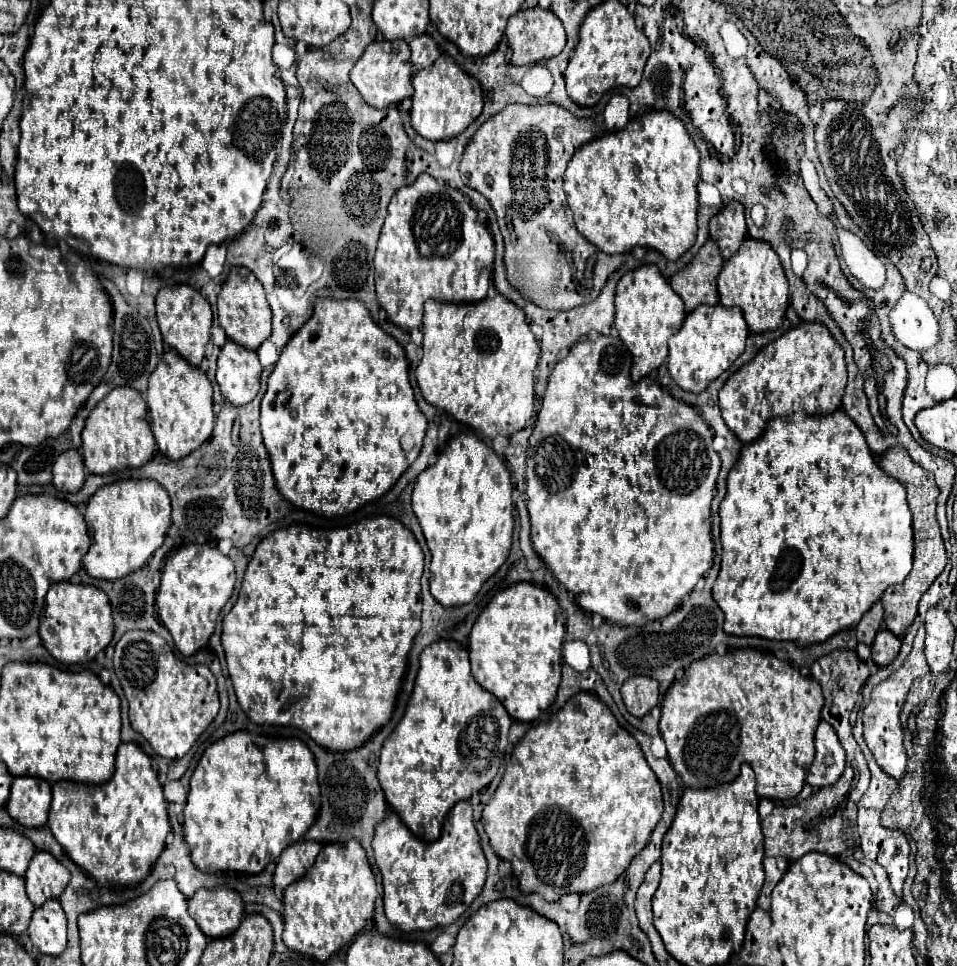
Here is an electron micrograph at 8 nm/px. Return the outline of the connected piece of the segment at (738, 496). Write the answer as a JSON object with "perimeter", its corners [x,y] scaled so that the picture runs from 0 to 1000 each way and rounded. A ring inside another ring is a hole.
{"perimeter":[[[881,423],[868,428],[868,430],[833,430],[833,432],[810,432],[806,438],[801,438],[801,446],[787,459],[781,459],[772,471],[772,479],[768,479],[768,483],[764,486],[764,492],[760,494],[760,512],[755,514],[753,519],[753,525],[751,525],[751,533],[753,533],[753,562],[755,562],[755,581],[753,581],[753,591],[751,591],[751,597],[745,606],[745,620],[749,622],[749,626],[753,628],[755,637],[758,637],[758,647],[755,651],[762,655],[762,657],[770,657],[770,659],[797,659],[797,661],[806,661],[806,664],[829,664],[831,668],[835,670],[841,670],[841,668],[847,668],[847,666],[860,666],[864,664],[868,657],[881,653],[881,651],[889,651],[898,645],[898,641],[902,639],[902,635],[921,620],[923,612],[929,608],[929,606],[935,606],[935,604],[944,604],[946,597],[950,595],[952,587],[954,587],[954,546],[952,546],[952,529],[950,529],[950,523],[946,519],[946,504],[941,498],[937,498],[935,494],[923,490],[923,486],[916,481],[910,465],[906,463],[904,454],[902,454],[902,448],[898,446],[898,442],[893,442],[893,438],[889,438],[889,434],[885,434],[885,430],[881,430]]]}

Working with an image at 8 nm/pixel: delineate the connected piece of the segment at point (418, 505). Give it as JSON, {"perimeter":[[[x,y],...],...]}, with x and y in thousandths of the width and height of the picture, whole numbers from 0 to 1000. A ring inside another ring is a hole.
{"perimeter":[[[482,448],[467,459],[467,463],[459,469],[459,475],[452,483],[446,483],[442,492],[436,494],[432,504],[432,529],[438,537],[442,554],[446,558],[446,566],[452,575],[450,581],[450,616],[463,628],[478,628],[492,624],[501,614],[505,604],[528,583],[534,568],[534,552],[536,552],[536,500],[534,490],[528,477],[507,461],[494,448]]]}

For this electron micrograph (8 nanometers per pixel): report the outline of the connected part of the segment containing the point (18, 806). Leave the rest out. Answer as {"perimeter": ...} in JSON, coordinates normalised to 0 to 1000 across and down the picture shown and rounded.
{"perimeter":[[[16,804],[7,829],[9,844],[26,856],[45,856],[53,831],[53,813],[47,806]]]}

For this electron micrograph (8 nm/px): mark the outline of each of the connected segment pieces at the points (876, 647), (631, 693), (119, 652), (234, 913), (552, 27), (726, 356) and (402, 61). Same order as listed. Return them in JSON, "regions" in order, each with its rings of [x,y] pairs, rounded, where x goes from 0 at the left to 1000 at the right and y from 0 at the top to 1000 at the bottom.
{"regions":[[[[921,651],[912,664],[912,684],[916,688],[931,686],[941,672],[941,661],[935,659],[929,651]]],[[[668,699],[664,703],[655,703],[649,711],[649,719],[655,736],[661,742],[676,740],[687,730],[687,713],[689,707],[684,707],[684,703],[678,701]]],[[[133,653],[120,668],[120,680],[118,680],[120,697],[126,705],[129,717],[135,726],[135,746],[137,753],[147,759],[160,777],[170,786],[189,786],[195,782],[195,777],[204,771],[208,761],[218,753],[218,748],[229,738],[229,719],[227,719],[227,707],[218,690],[214,688],[195,688],[189,682],[183,680],[183,676],[177,672],[177,668],[158,653]]],[[[227,918],[225,922],[206,922],[195,933],[195,937],[197,937],[197,947],[206,953],[208,962],[216,970],[223,970],[223,972],[241,968],[250,960],[250,955],[254,953],[254,933],[252,933],[250,924],[239,918]]],[[[565,7],[538,13],[530,24],[528,36],[530,36],[532,49],[534,49],[534,65],[540,67],[540,69],[572,63],[572,61],[584,57],[588,53],[588,49],[590,49],[588,24],[582,20],[582,16],[578,11],[574,11],[574,9],[569,11]]],[[[730,316],[716,328],[716,334],[710,341],[710,345],[699,351],[699,388],[716,405],[737,405],[741,396],[747,394],[755,384],[760,384],[766,378],[766,374],[778,363],[781,347],[783,339],[772,318],[764,320],[755,316]]],[[[390,42],[381,55],[375,59],[371,69],[367,71],[367,84],[373,94],[379,98],[381,107],[392,113],[402,113],[419,107],[421,102],[432,98],[429,90],[429,53],[423,42]]]]}

